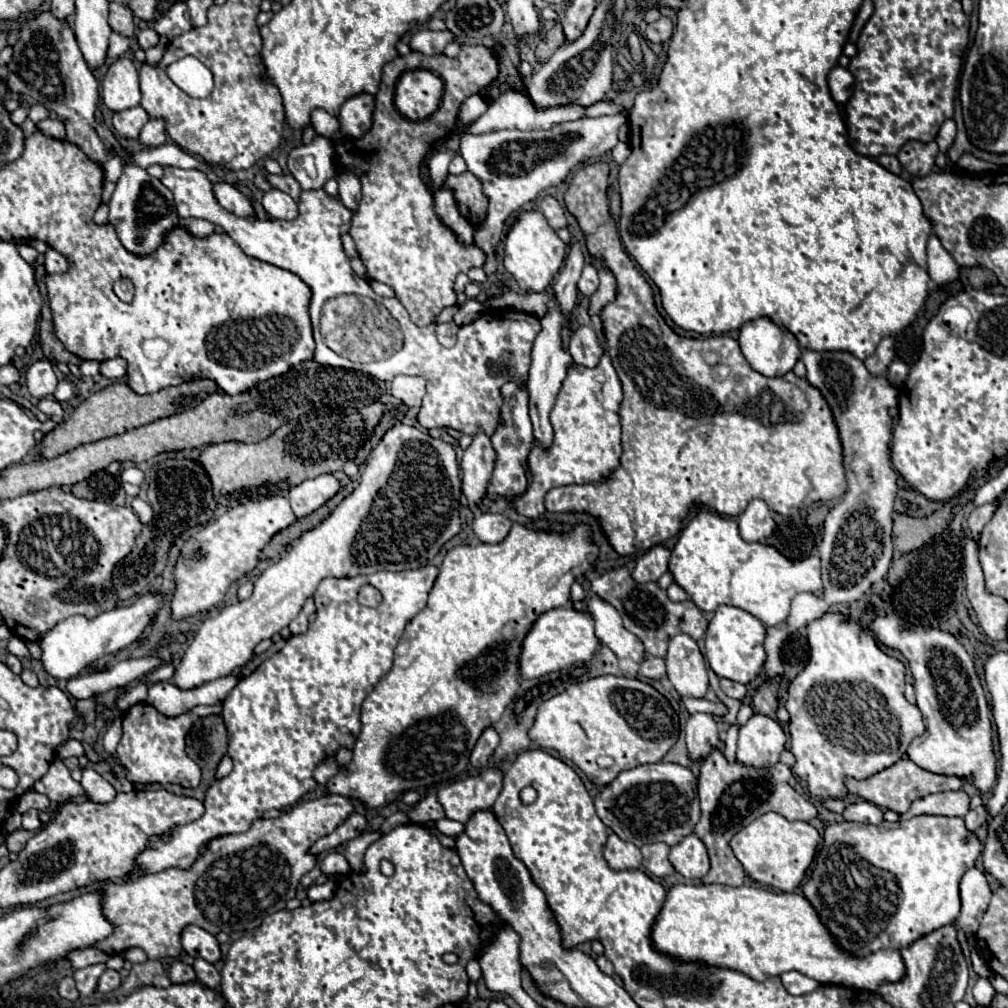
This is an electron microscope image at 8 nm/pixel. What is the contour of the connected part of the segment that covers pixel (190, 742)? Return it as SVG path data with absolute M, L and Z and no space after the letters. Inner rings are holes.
M215 714L215 716L199 718L197 724L191 726L189 736L185 738L185 742L187 742L187 748L185 748L187 756L191 760L195 760L203 770L201 784L197 788L189 790L189 796L203 802L205 792L209 790L209 786L215 780L217 764L225 756L227 744L229 744L229 736L227 736L223 716Z

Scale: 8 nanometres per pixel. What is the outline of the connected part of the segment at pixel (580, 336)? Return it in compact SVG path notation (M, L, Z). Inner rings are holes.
M589 326L571 328L569 354L571 354L575 364L593 368L599 362L601 354L603 354L603 348L601 348L601 344L599 344L599 340L595 336L595 330L589 328Z

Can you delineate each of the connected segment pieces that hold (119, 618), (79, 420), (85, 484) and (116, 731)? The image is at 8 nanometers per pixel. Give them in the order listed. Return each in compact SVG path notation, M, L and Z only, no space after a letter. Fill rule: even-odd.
M145 594L127 606L119 606L119 608L103 612L95 618L69 616L67 620L59 622L55 628L39 634L37 640L33 640L43 652L39 660L49 676L53 676L57 680L71 680L71 678L83 674L85 670L89 670L89 666L93 662L101 660L103 656L115 654L115 652L123 650L125 646L133 644L137 640L137 636L143 632L143 628L147 626L147 622L151 620L151 616L159 608L161 608L161 596Z
M189 380L189 382L183 382L179 386L163 388L163 390L155 392L153 396L151 394L139 396L127 384L111 384L111 386L103 388L101 392L83 400L65 422L61 422L49 434L43 436L43 440L39 444L39 458L49 460L53 456L61 456L65 452L71 452L73 448L77 448L81 444L89 444L93 440L103 440L109 436L117 436L121 432L149 424L153 420L173 416L181 410L197 406L205 396L209 396L217 390L219 388L213 380ZM137 420L139 420L139 424L137 424Z
M105 470L94 473L88 480L83 480L71 488L71 492L79 498L87 498L87 500L103 498L109 499L109 502L115 498L117 490L119 490L117 478Z
M117 718L117 720L113 720L113 724L109 726L109 730L107 730L107 734L105 734L105 746L107 746L107 750L115 750L117 748L117 744L119 744L119 740L121 740L121 718Z

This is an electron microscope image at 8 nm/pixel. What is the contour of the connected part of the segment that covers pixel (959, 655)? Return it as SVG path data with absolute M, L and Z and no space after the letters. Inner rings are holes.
M875 604L863 606L861 612L871 618L869 628L875 634L875 638L883 646L895 648L897 652L903 654L903 658L915 678L913 686L917 692L917 706L919 706L919 710L923 714L923 722L925 722L925 736L911 742L911 746L907 748L907 756L917 766L921 766L933 774L961 776L961 778L969 780L981 794L991 792L993 784L997 780L997 756L995 756L995 746L993 746L989 706L987 706L981 682L977 678L973 658L967 654L965 646L959 642L959 638L955 638L951 632L945 632L941 628L933 628L933 626L925 626L925 624L905 626L905 622L897 614L881 616L875 612Z

